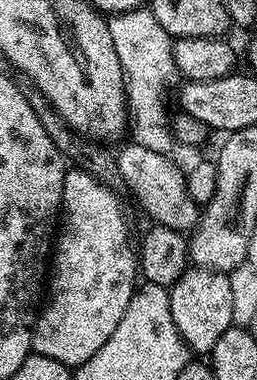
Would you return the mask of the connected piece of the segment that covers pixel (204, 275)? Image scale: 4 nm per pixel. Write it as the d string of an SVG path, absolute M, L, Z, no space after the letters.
M192 265L169 287L169 312L173 312L173 324L177 324L177 332L183 343L196 355L210 355L213 344L217 344L217 340L221 340L221 335L236 321L235 290L231 287L231 280L219 270Z

